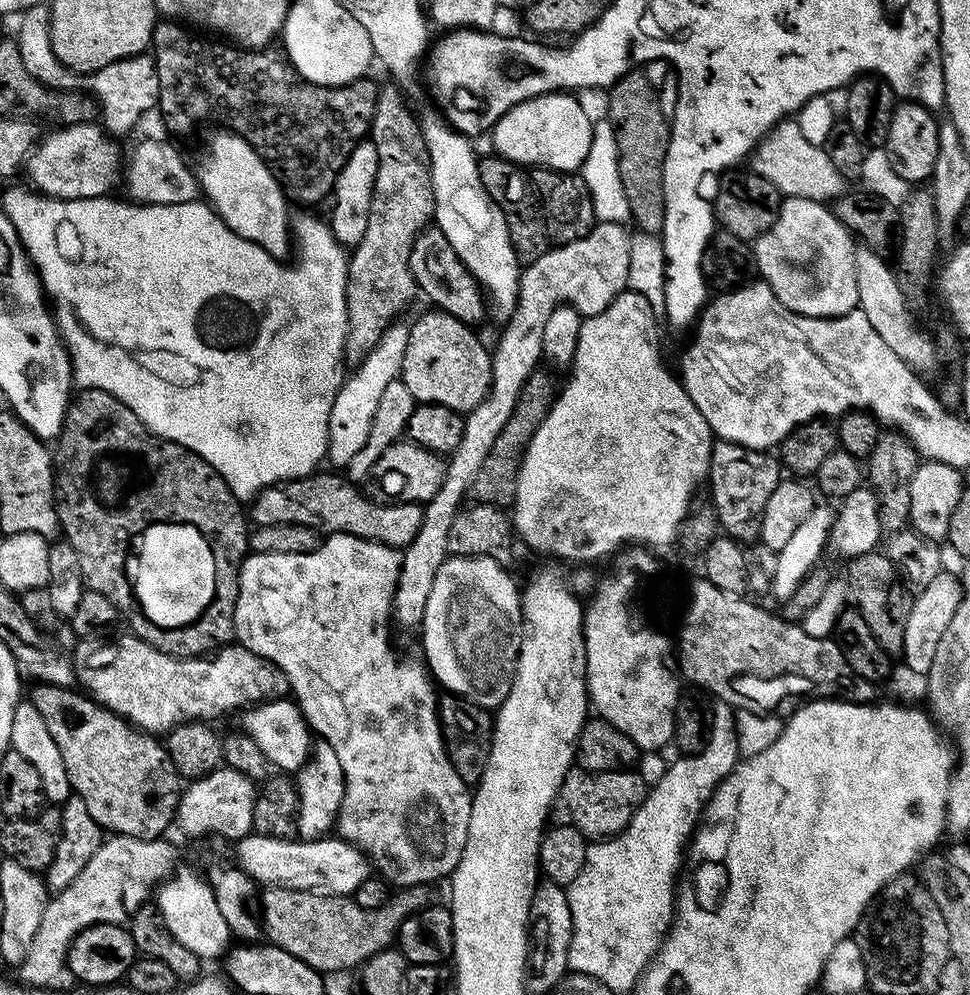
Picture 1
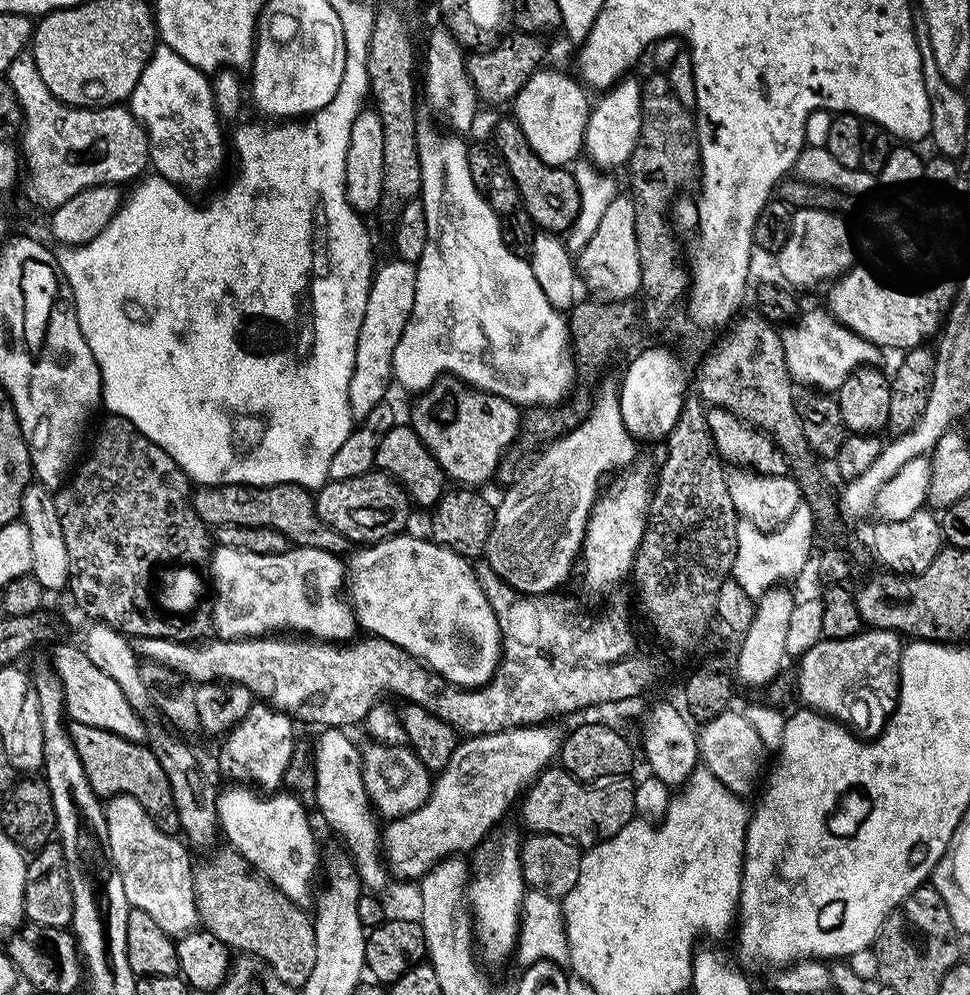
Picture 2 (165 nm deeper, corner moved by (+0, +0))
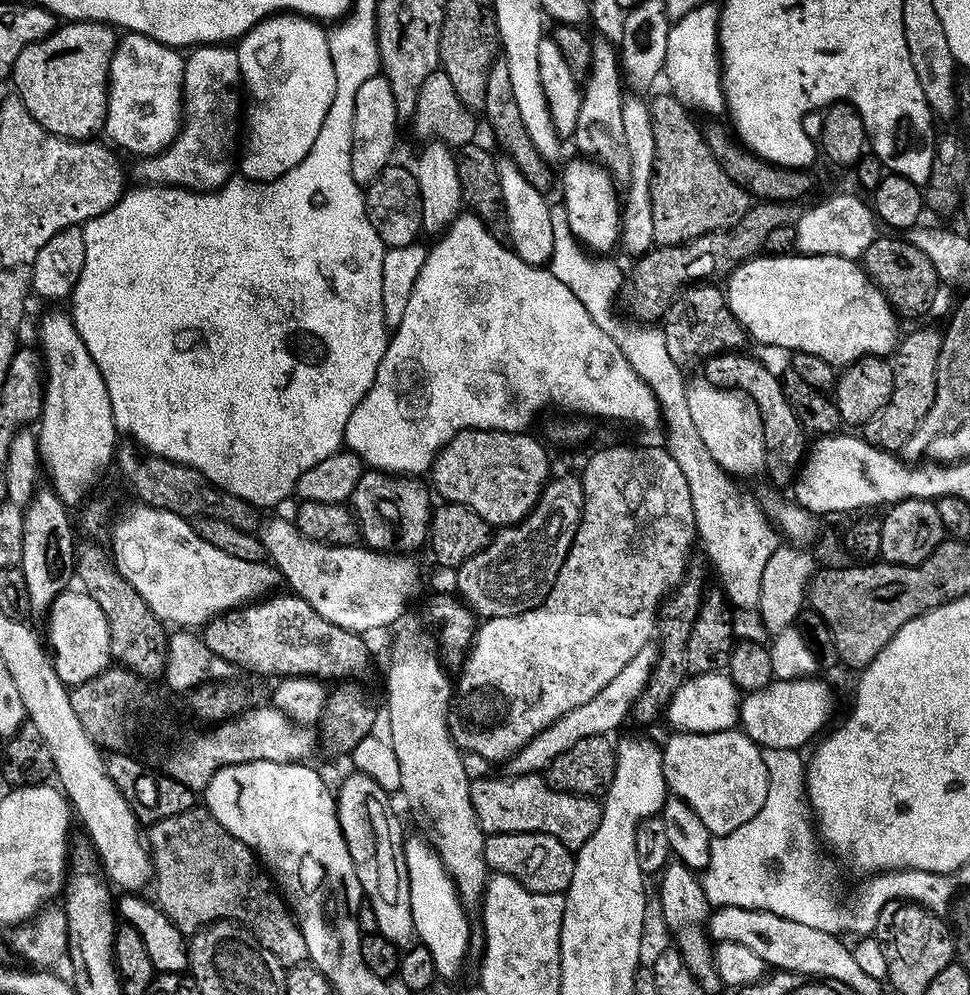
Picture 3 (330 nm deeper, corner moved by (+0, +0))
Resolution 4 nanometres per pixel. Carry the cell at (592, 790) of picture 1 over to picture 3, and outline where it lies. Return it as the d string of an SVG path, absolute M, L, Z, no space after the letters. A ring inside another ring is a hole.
M516 774L513 780L471 781L472 805L485 833L550 832L569 850L578 850L600 824L602 808L584 794L561 792L540 774Z

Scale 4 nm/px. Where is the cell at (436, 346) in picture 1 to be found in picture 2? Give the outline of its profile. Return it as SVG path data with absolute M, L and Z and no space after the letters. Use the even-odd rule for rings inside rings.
M442 376L431 388L415 397L412 428L430 450L434 462L449 481L460 486L480 486L495 477L501 460L509 455L508 447L522 432L522 412L501 396L492 396L471 387L455 376Z

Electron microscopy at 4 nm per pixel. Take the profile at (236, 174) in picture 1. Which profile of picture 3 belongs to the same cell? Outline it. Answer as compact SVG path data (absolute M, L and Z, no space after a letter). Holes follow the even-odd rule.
M130 32L119 37L110 62L108 109L103 130L103 135L109 136L107 139L117 149L125 148L126 151L133 152L136 158L143 158L164 152L174 142L180 133L184 107L184 62L185 57L177 49L168 48L149 36Z

